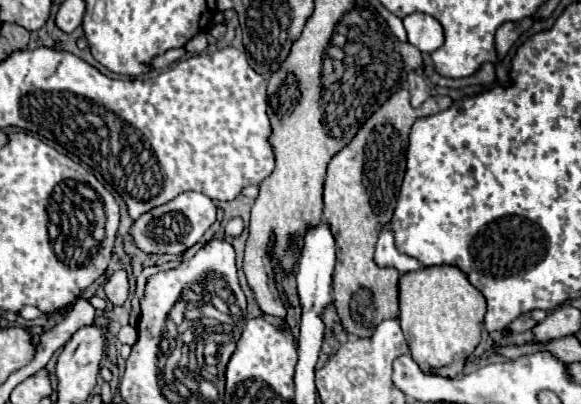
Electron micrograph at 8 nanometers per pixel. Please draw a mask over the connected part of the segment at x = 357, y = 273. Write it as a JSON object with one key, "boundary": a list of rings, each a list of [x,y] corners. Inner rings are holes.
{"boundary":[[[400,90],[390,96],[360,128],[348,146],[344,146],[328,164],[326,184],[324,184],[324,218],[332,224],[332,234],[336,238],[336,268],[334,268],[334,304],[338,316],[348,334],[370,336],[382,320],[388,316],[398,316],[398,278],[400,274],[394,268],[380,268],[374,262],[374,246],[380,230],[392,218],[396,196],[400,190],[400,180],[404,178],[404,156],[408,148],[408,132],[412,124],[422,116],[432,116],[448,109],[453,101],[448,96],[430,96],[420,108],[410,106],[408,90]]]}

